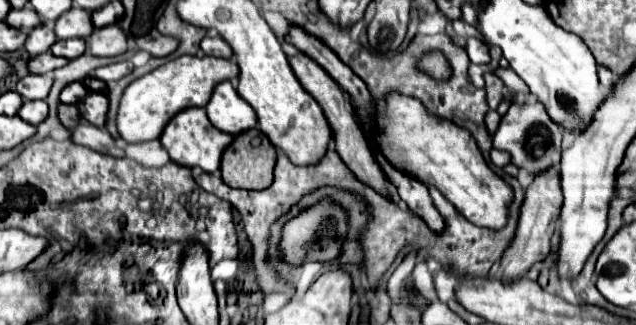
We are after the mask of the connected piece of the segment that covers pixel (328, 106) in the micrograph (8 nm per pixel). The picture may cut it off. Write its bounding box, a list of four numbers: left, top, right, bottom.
[289,55,389,197]

